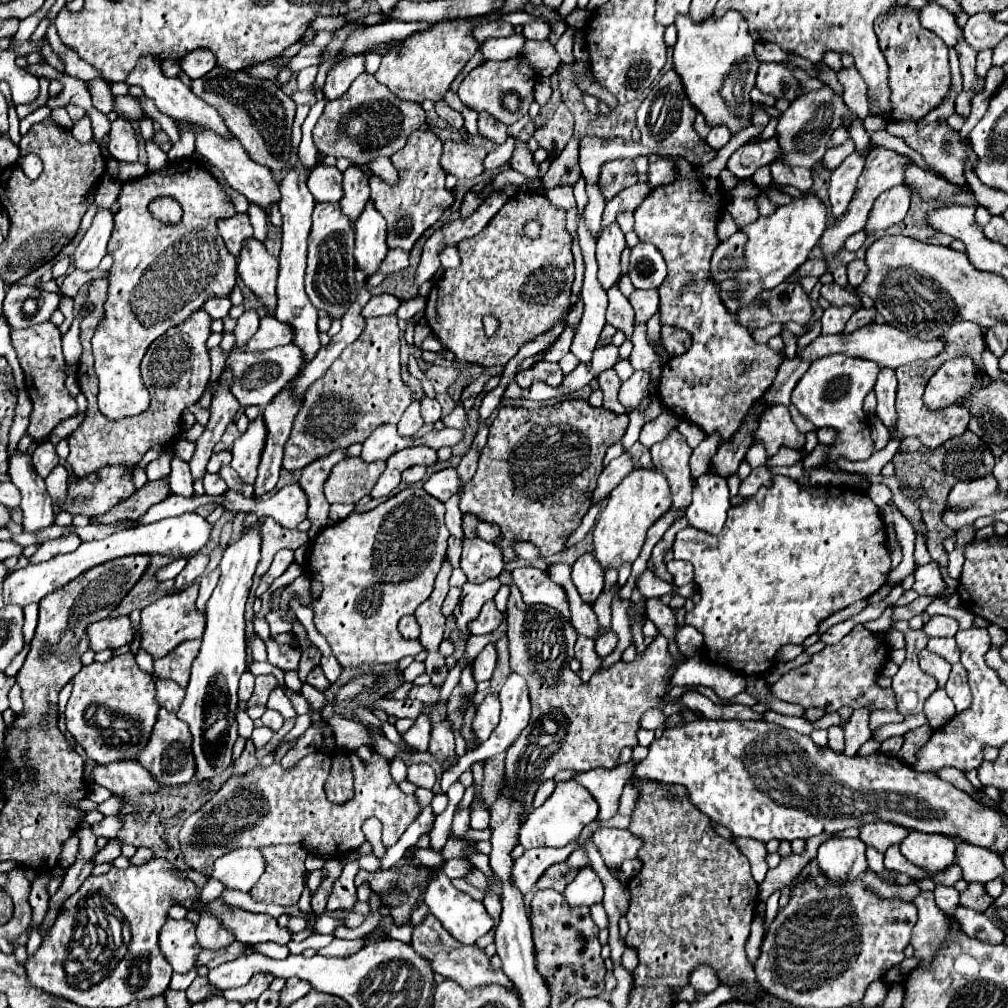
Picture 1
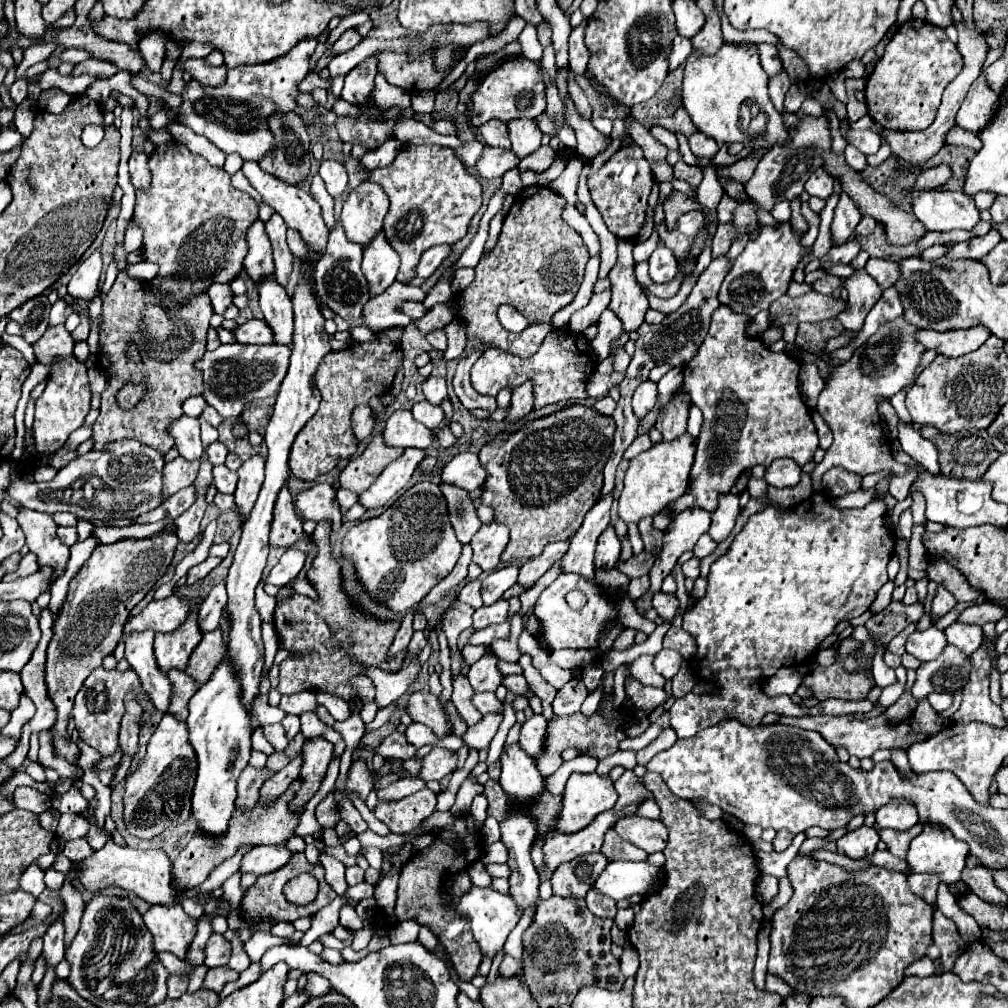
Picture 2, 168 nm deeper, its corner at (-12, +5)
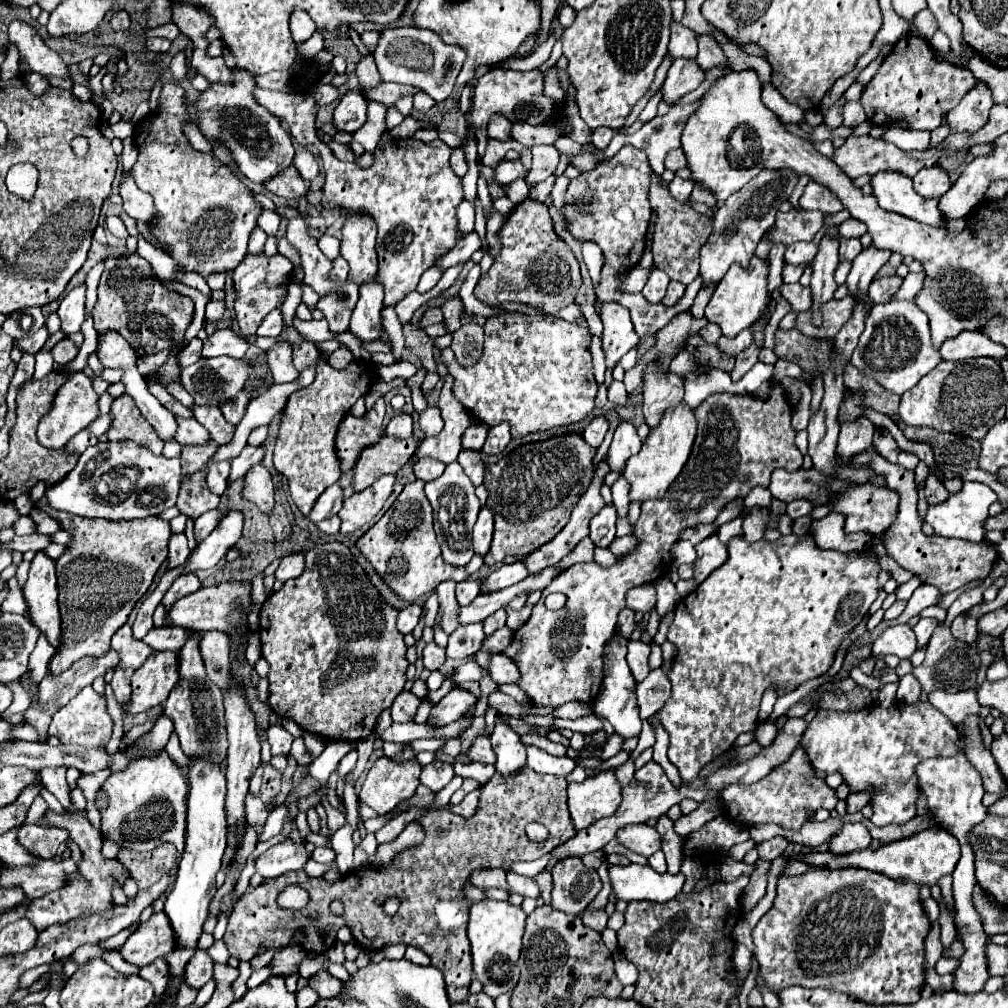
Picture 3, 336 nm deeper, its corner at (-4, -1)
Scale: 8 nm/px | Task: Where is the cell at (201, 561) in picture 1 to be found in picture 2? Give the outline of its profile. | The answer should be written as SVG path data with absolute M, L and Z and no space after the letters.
M209 556L209 558L203 560L201 564L193 566L193 568L187 572L187 584L195 584L195 582L203 580L219 562L221 562L221 558L211 558L211 556Z

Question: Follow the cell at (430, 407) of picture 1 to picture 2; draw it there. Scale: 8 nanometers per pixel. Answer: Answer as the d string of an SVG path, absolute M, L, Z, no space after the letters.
M431 376L427 382L423 382L423 394L431 404L441 404L447 398L447 384L443 378Z

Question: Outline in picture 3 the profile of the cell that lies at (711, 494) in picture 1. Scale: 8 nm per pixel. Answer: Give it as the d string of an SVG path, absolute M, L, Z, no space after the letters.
M709 536L701 544L697 544L695 550L697 550L697 560L693 562L695 582L701 584L715 568L719 568L727 560L727 546L721 544L717 536Z

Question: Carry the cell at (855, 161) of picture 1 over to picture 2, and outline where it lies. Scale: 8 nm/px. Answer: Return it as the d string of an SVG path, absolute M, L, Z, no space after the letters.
M847 192L841 194L839 204L835 208L835 218L831 224L831 236L833 236L833 246L847 242L847 238L851 234L855 234L855 226L861 220L861 212L855 206L855 200L851 200L851 196L847 196Z

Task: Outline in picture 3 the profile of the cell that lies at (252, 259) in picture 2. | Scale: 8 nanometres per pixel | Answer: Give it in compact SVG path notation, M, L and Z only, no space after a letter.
M247 254L247 258L243 258L243 262L233 270L233 282L235 282L235 292L237 292L235 320L239 322L239 330L243 336L255 334L255 330L259 328L263 318L271 310L275 310L283 304L285 292L283 292L281 284L289 284L291 270L293 270L293 264L287 258L283 258L283 256L269 258L265 254L257 254L257 256Z

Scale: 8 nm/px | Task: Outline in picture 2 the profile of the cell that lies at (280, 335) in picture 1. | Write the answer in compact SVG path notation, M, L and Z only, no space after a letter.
M247 320L239 328L233 330L237 342L241 344L271 344L273 342L273 332L265 320Z

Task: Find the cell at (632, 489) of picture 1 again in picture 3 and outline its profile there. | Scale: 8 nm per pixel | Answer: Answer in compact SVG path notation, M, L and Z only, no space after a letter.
M681 402L679 406L665 410L661 422L657 428L653 428L649 432L649 436L645 438L641 452L633 458L629 458L627 468L623 472L623 476L631 482L631 500L641 500L645 502L647 498L663 498L663 494L667 492L667 488L671 486L671 482L679 476L681 468L685 466L693 440L697 434L697 420L693 414L693 408L689 408L685 402Z

